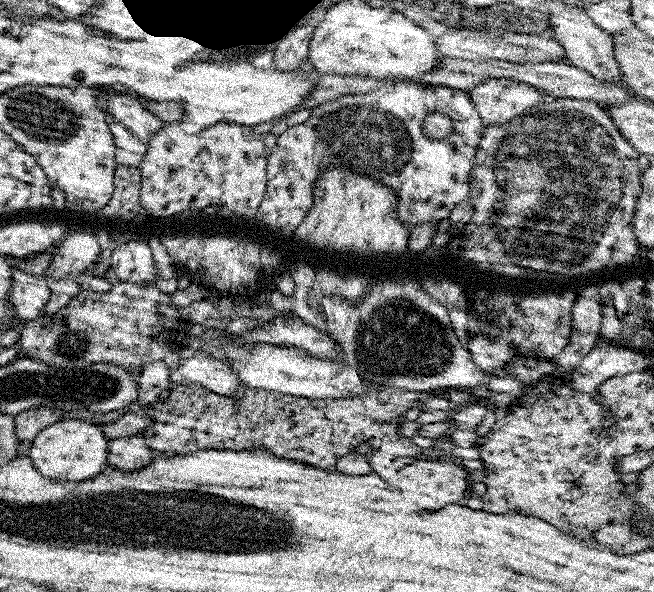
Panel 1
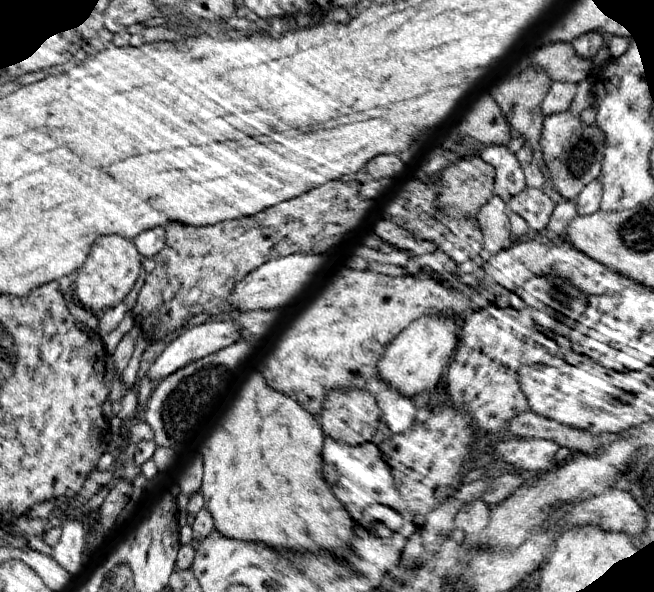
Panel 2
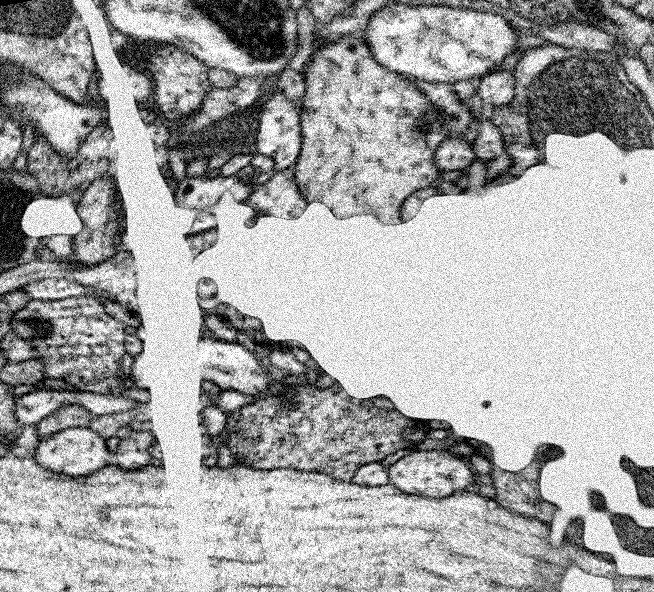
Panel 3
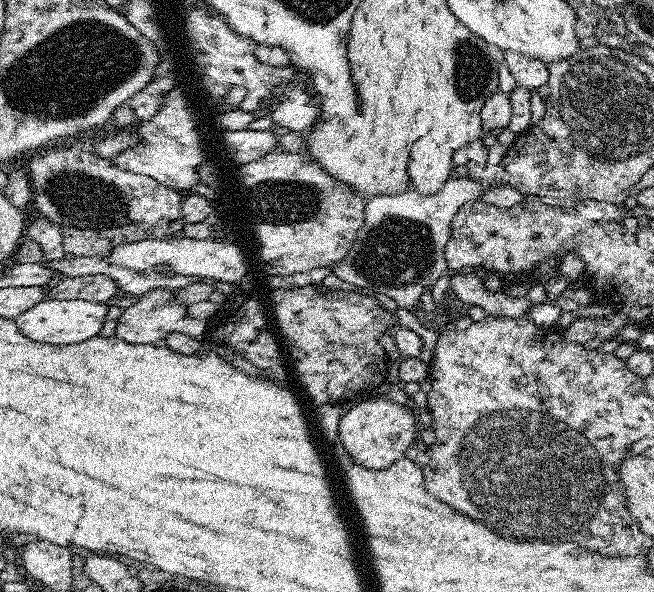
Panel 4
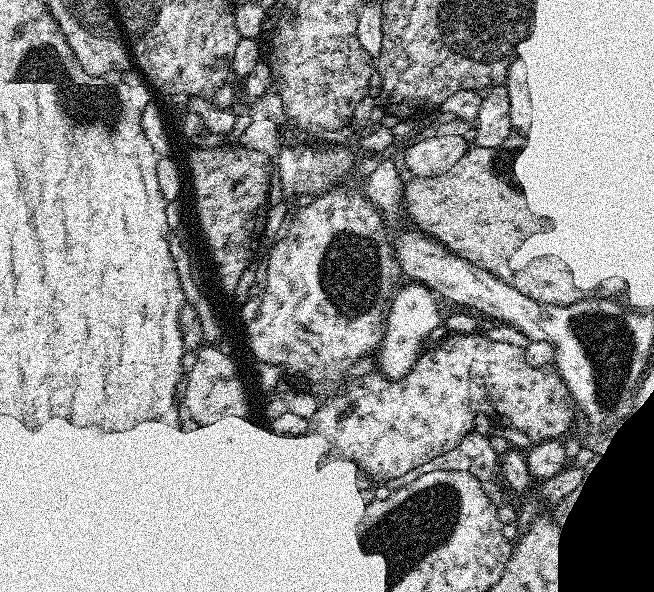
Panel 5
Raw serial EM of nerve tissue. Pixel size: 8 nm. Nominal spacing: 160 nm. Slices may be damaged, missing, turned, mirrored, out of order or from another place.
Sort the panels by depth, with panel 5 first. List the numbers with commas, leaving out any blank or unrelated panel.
5, 4, 3, 2, 1

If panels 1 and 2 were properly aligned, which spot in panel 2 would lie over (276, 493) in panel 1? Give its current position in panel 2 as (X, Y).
(215, 179)

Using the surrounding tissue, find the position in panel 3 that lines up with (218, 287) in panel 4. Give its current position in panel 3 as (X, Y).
(227, 393)

